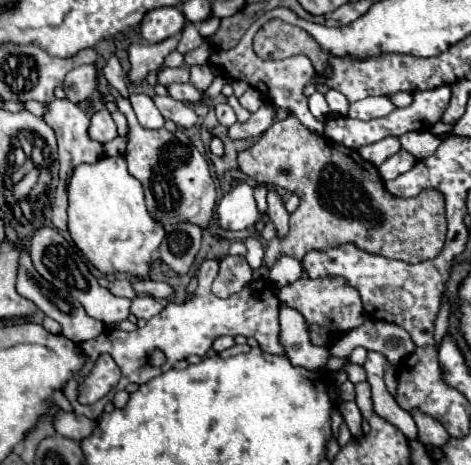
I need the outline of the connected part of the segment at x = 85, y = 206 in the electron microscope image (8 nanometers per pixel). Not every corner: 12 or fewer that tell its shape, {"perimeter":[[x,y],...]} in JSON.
{"perimeter":[[125,157],[79,165],[69,233],[103,273],[145,277],[165,229]]}

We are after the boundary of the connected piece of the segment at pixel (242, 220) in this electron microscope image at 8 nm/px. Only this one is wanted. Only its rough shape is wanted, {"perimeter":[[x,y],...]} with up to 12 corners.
{"perimeter":[[233,179],[217,205],[219,227],[243,231],[257,223],[253,187]]}

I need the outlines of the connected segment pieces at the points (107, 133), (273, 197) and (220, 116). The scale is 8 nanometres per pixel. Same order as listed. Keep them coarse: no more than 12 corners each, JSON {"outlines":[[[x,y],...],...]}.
{"outlines":[[[107,109],[91,115],[89,135],[99,143],[117,137]],[[275,189],[267,193],[269,219],[279,235],[289,229],[289,213]],[[229,103],[215,107],[217,121],[225,127],[237,121]]]}

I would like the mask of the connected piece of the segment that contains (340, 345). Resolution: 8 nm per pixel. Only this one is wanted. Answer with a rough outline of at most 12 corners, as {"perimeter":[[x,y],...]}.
{"perimeter":[[367,319],[327,345],[335,357],[355,347],[379,351],[399,365],[415,341],[399,325]]}

